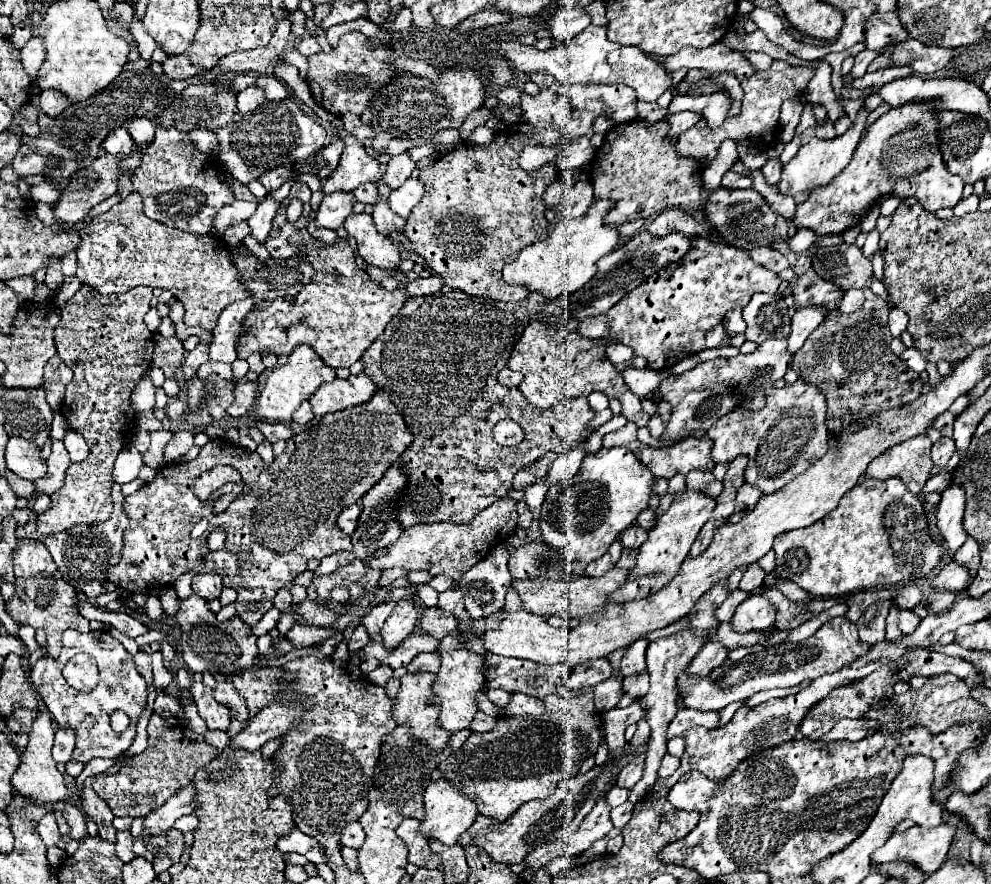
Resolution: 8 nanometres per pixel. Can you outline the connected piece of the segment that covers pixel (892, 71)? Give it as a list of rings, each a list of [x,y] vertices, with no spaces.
[[[898,66],[898,68],[884,68],[884,70],[876,70],[876,72],[868,72],[864,74],[862,78],[856,78],[852,80],[850,74],[844,76],[844,84],[850,82],[854,88],[866,88],[866,86],[872,86],[872,88],[880,88],[892,80],[898,80],[898,78],[904,78],[904,76],[910,76],[914,74],[910,68],[906,66]]]

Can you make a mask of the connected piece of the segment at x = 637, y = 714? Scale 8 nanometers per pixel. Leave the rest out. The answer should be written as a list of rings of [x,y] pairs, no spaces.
[[[636,700],[634,704],[622,708],[622,710],[608,710],[604,714],[604,730],[606,730],[606,744],[608,744],[608,750],[614,752],[614,754],[620,754],[622,752],[622,746],[626,744],[624,740],[624,730],[626,726],[630,724],[636,724],[640,718],[644,718],[644,708],[642,708],[642,702]]]

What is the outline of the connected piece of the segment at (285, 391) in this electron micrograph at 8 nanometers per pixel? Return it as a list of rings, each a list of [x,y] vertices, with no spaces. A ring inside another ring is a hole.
[[[306,344],[296,346],[294,352],[288,356],[288,360],[290,360],[290,362],[286,362],[284,366],[270,370],[264,388],[260,390],[260,396],[256,398],[256,410],[254,410],[254,412],[256,412],[256,416],[258,416],[260,420],[264,420],[264,422],[290,424],[294,410],[296,410],[304,400],[308,400],[322,382],[332,382],[332,380],[336,378],[334,368],[330,368],[330,366],[328,366],[310,346],[306,346]]]

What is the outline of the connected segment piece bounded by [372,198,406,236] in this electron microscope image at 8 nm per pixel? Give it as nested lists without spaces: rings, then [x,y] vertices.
[[[378,198],[378,202],[374,204],[374,212],[372,212],[372,218],[374,218],[374,224],[376,224],[376,230],[384,236],[390,236],[390,234],[396,234],[400,232],[404,226],[406,226],[406,220],[396,216],[390,208],[388,208],[388,202]]]

